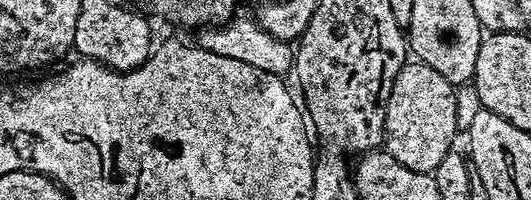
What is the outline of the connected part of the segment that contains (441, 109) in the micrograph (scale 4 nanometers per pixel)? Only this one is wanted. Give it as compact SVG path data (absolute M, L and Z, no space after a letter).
M412 59L398 71L386 107L383 148L410 171L435 174L438 163L453 152L458 134L456 124L456 90L434 67Z

